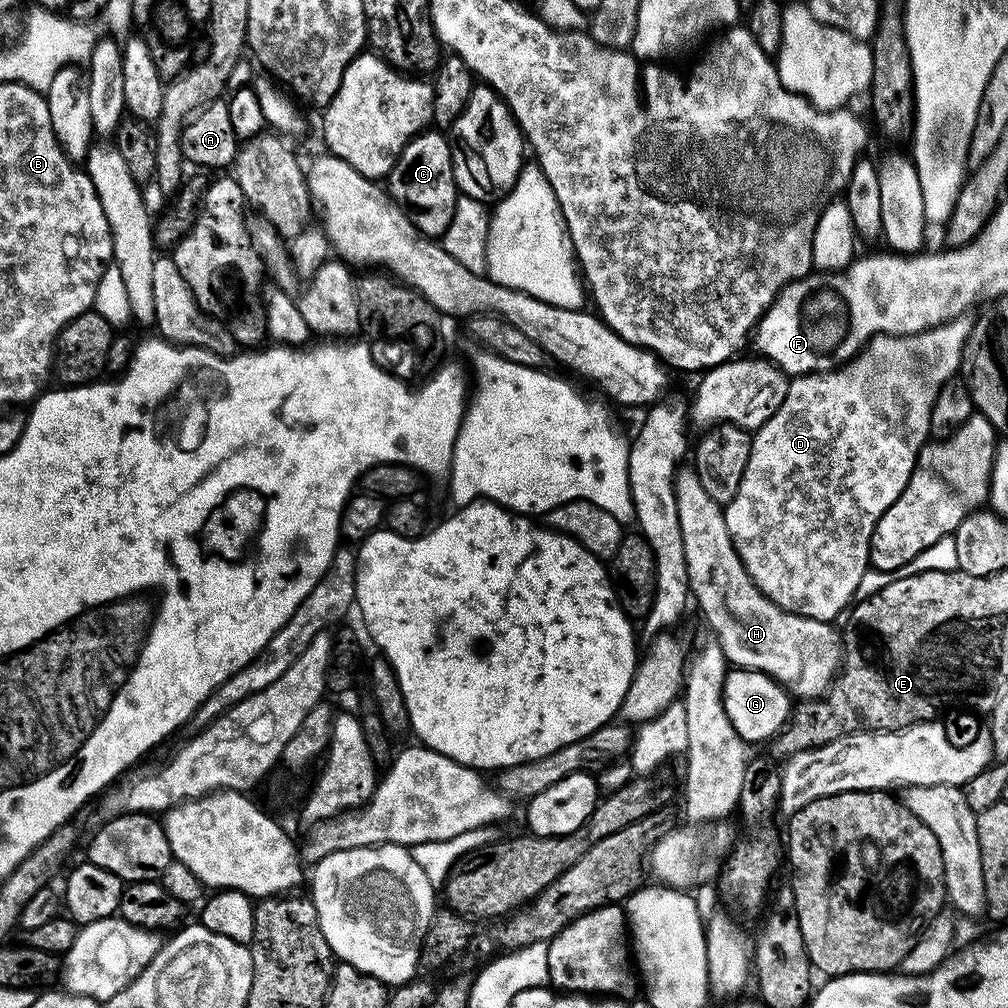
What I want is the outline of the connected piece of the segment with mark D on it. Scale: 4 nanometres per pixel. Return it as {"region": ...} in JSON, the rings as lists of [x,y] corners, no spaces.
{"region":[[[968,318],[949,320],[946,324],[938,324],[935,328],[927,328],[913,336],[875,335],[857,356],[843,363],[831,372],[810,372],[806,376],[794,376],[789,379],[786,398],[782,398],[782,406],[774,410],[774,414],[761,428],[755,429],[750,446],[750,458],[746,462],[746,474],[742,474],[742,482],[738,486],[738,494],[728,504],[723,505],[726,518],[726,530],[730,530],[730,538],[734,542],[736,552],[744,569],[748,571],[748,579],[756,584],[780,608],[806,618],[835,621],[840,611],[853,603],[856,591],[864,580],[864,571],[869,571],[868,551],[870,538],[874,534],[874,526],[878,518],[906,490],[906,482],[910,482],[910,474],[916,465],[920,449],[930,440],[930,410],[934,398],[938,398],[940,387],[957,375],[962,364],[964,344],[972,329],[973,321]]]}

